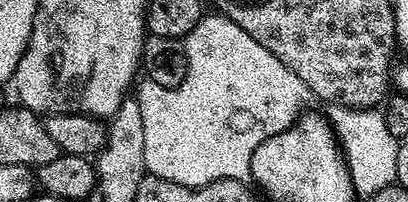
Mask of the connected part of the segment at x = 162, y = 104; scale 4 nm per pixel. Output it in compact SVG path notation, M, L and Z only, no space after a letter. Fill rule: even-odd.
M203 16L196 27L185 37L183 48L187 54L187 71L181 84L177 84L176 87L162 87L148 80L138 83L140 86L137 97L141 108L143 131L145 132L147 174L157 177L163 174L161 180L169 180L173 184L181 184L182 186L208 186L217 180L229 180L230 178L238 182L247 182L251 178L253 152L257 152L257 148L266 138L272 138L285 132L304 113L305 107L303 105L306 104L307 98L309 99L307 85L289 68L285 68L285 64L281 64L281 60L277 60L277 56L273 56L273 52L269 52L269 48L265 48L257 40L253 40L253 36L249 36L249 32L245 32L245 28L237 28L237 24L233 24L233 20L229 20L226 16L219 16L219 18Z

